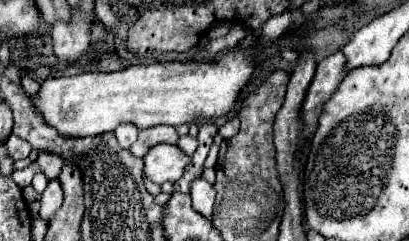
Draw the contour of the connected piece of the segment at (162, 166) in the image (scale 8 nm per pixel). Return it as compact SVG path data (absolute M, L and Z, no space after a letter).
M158 144L144 156L144 176L156 184L176 182L188 162L190 158L178 146Z

